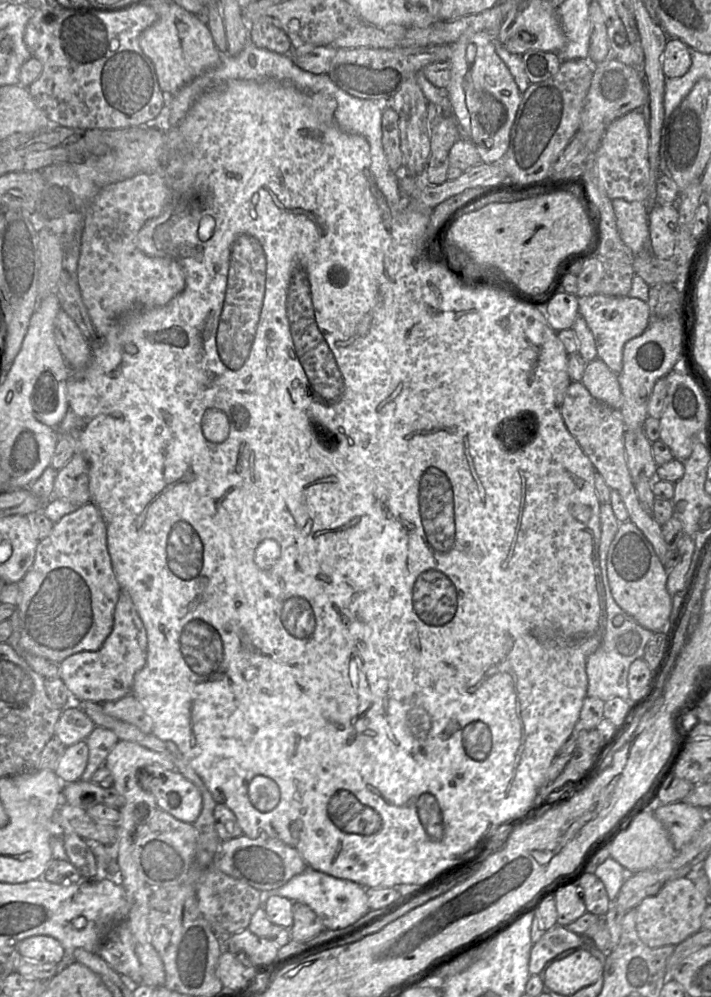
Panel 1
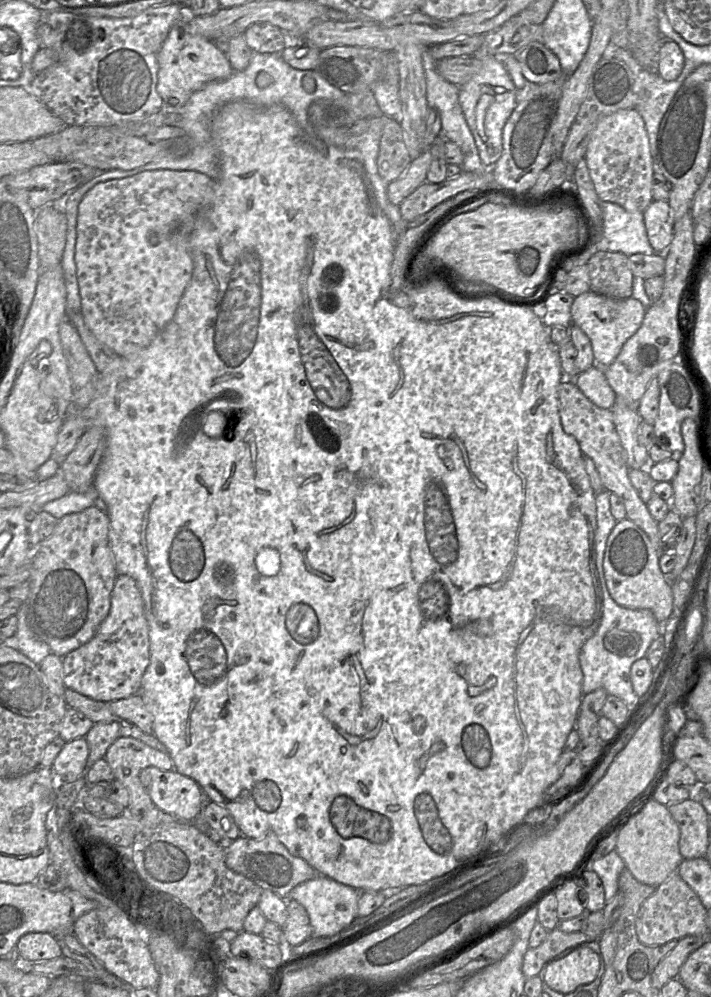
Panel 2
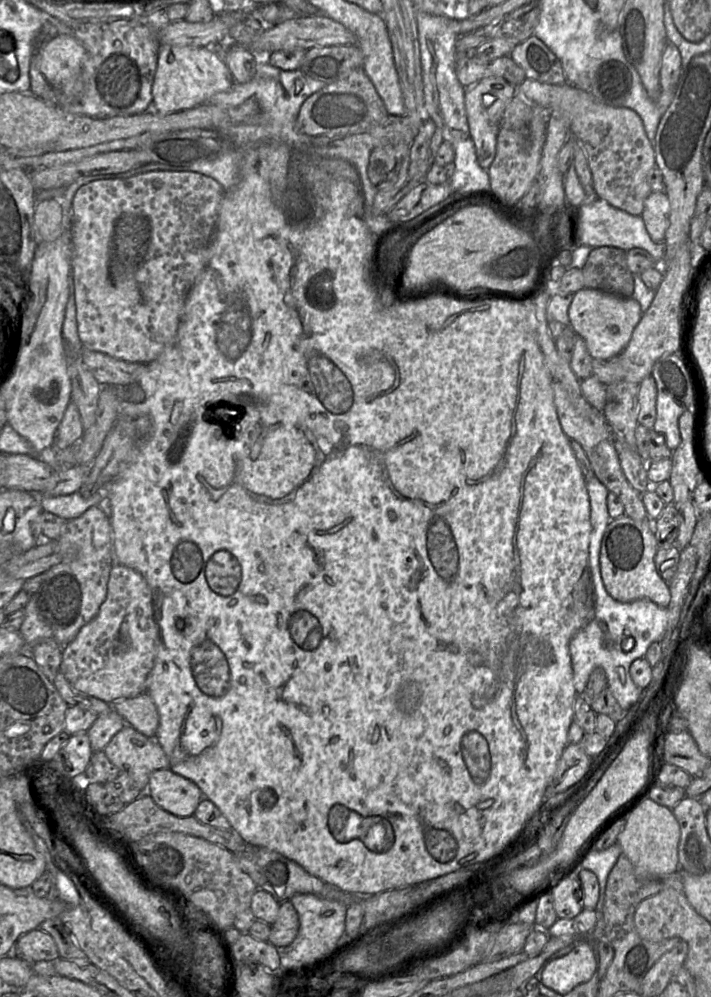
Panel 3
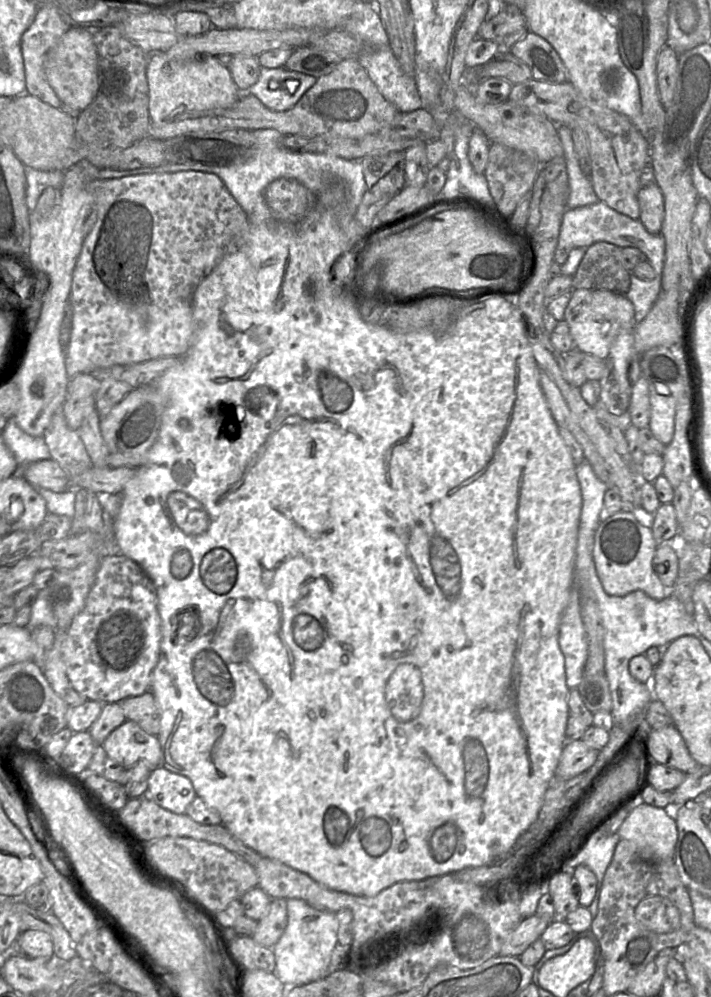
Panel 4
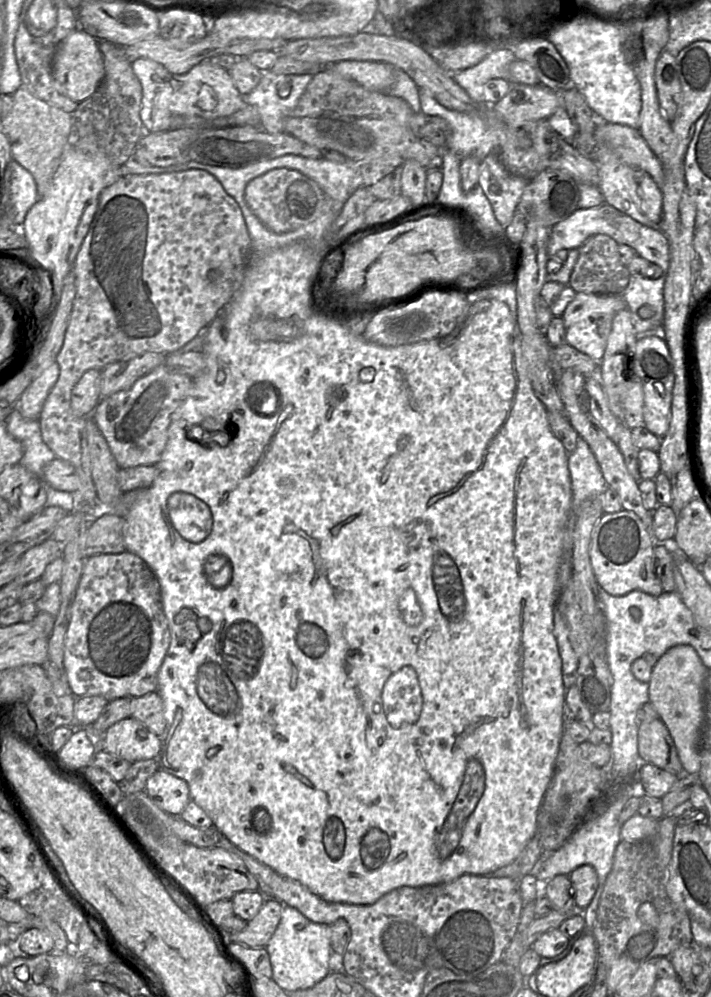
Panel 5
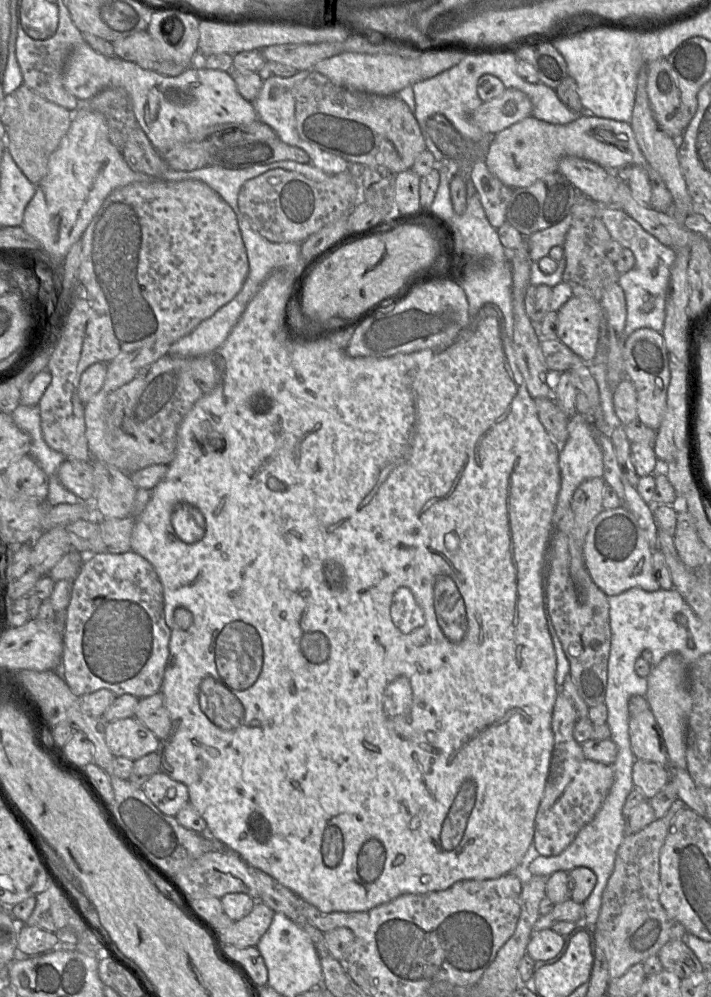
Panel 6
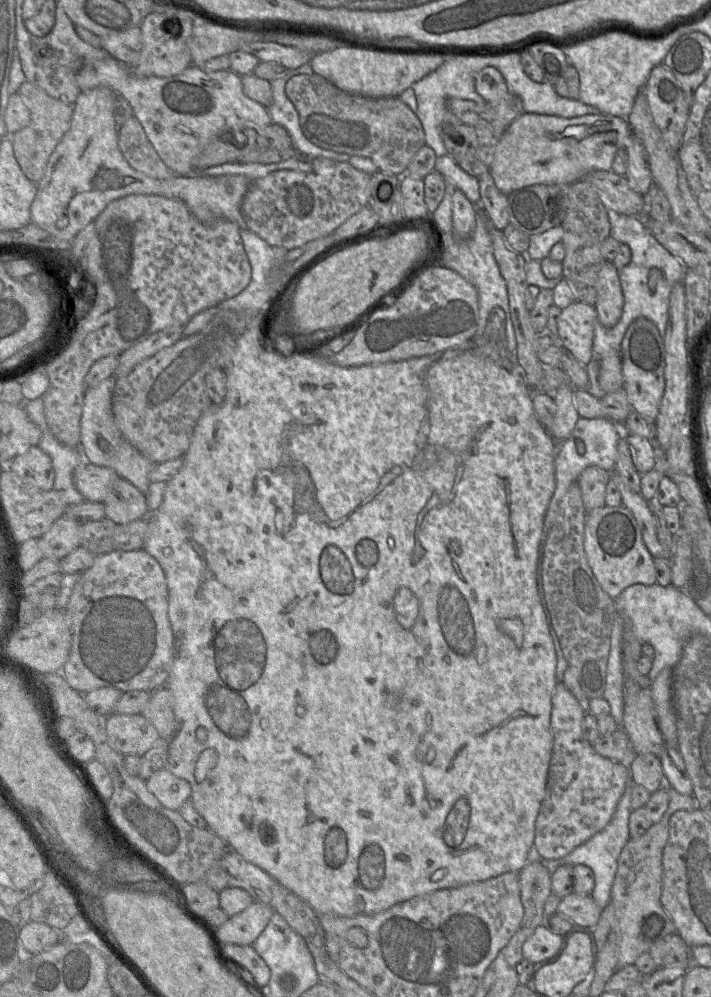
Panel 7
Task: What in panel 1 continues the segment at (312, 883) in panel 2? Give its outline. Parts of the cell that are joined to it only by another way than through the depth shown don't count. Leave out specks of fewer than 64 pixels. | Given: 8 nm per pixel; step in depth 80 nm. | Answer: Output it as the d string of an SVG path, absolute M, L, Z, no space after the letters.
M309 867L280 888L261 891L260 906L262 907L274 895L308 905L321 919L327 930L344 929L351 926L370 910L366 888L352 881L338 879Z

